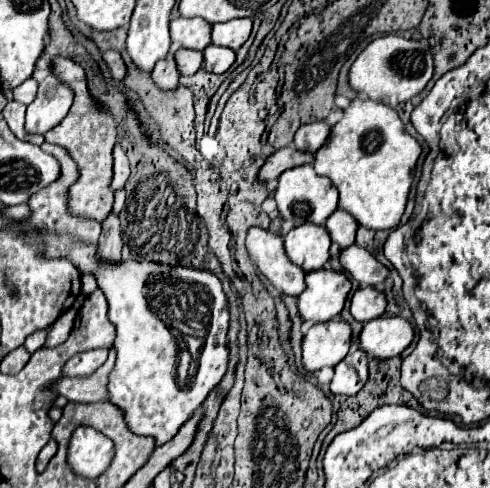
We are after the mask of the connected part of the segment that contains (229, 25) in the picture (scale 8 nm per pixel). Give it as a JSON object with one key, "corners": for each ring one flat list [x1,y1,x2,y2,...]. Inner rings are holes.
{"corners":[[230,20,212,26,212,44,238,50,252,32,252,20]]}

